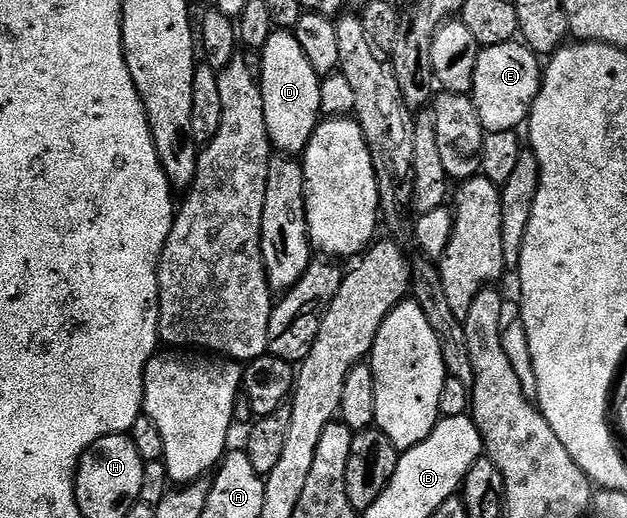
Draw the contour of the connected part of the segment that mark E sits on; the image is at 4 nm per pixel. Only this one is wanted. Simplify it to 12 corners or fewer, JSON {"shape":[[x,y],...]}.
{"shape":[[520,40],[484,46],[473,109],[486,133],[517,131],[543,65]]}

